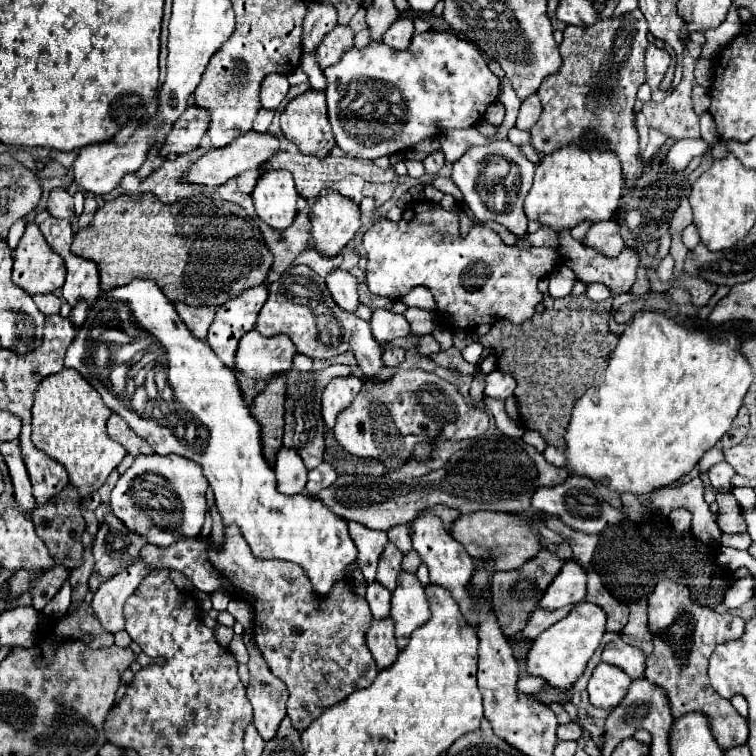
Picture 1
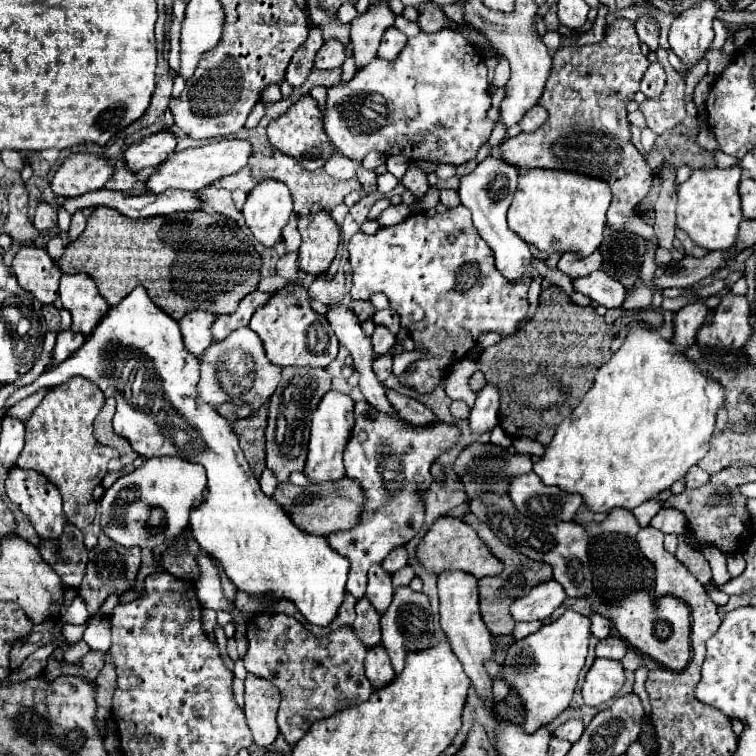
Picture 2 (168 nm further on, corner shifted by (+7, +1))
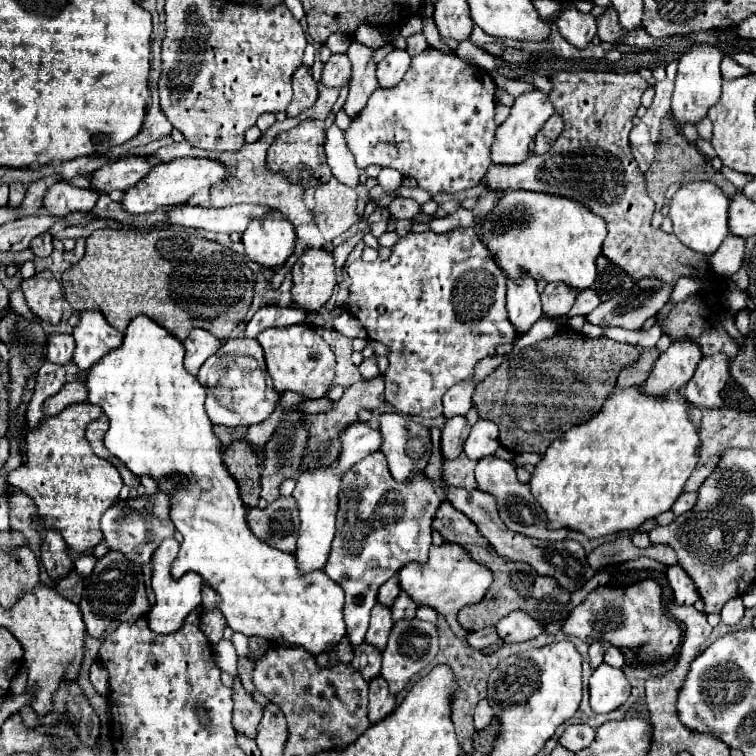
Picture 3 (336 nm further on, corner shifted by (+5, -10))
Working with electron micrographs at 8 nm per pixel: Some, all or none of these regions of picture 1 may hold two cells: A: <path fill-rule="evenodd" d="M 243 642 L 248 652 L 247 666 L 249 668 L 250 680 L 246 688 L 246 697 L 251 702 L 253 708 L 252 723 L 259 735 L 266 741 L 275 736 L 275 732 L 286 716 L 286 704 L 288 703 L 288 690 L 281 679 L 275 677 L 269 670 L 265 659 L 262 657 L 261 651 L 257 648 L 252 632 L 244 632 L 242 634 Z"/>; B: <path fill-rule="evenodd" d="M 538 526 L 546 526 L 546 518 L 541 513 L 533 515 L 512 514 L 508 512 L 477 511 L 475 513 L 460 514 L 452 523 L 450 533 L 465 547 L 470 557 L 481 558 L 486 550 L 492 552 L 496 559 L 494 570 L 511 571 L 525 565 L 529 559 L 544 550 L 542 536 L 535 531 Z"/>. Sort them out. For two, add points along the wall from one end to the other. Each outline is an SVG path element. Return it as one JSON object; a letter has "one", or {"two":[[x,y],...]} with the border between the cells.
{"A":"one","B":"one"}

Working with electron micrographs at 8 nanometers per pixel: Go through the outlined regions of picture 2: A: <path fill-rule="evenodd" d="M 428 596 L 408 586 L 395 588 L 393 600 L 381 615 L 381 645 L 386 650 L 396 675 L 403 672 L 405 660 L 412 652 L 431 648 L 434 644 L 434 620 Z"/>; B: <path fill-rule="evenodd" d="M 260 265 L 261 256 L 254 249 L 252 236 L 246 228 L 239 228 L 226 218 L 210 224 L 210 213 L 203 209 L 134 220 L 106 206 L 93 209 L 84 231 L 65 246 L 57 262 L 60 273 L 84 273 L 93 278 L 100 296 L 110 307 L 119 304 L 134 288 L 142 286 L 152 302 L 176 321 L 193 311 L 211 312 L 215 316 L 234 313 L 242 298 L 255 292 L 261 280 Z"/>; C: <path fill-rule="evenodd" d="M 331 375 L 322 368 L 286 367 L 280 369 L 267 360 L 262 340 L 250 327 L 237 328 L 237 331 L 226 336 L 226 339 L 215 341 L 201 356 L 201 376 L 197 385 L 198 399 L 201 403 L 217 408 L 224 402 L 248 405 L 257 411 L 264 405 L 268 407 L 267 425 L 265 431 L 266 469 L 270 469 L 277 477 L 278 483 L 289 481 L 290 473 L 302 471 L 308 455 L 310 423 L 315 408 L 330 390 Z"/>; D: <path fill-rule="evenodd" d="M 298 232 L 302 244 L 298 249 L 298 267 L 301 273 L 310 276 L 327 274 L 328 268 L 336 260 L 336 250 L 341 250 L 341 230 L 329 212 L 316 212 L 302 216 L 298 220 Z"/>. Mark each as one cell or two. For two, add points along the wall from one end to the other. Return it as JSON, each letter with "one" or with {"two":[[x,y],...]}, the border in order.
{"A":"one","B":"one","C":{"two":[[281,369],[279,382],[267,404]]},"D":"one"}

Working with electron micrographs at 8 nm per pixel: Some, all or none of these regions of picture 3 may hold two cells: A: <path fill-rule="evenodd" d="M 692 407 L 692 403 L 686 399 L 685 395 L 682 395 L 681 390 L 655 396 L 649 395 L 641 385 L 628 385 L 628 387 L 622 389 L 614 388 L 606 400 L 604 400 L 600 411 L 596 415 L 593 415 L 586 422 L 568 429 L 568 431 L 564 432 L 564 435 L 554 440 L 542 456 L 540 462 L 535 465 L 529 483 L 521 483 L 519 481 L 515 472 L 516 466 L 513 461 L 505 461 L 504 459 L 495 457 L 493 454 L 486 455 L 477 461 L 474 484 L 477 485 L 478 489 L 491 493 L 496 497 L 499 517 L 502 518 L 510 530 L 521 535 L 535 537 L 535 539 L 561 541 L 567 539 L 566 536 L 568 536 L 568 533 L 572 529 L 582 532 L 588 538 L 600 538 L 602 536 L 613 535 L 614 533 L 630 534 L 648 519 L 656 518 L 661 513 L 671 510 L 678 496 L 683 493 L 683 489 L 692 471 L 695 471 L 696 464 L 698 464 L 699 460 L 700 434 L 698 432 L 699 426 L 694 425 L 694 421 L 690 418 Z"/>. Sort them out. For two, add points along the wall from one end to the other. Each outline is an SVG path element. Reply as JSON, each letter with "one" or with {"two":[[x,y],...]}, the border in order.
{"A":{"two":[[529,483],[530,492],[547,516],[548,524],[551,527],[567,526],[571,529]]}}

